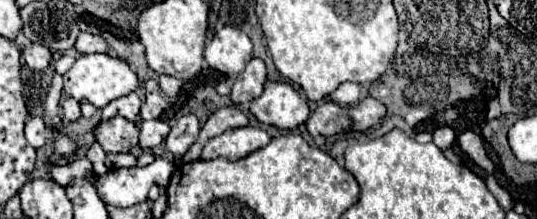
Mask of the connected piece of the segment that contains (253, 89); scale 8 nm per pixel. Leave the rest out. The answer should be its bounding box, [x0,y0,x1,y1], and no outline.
[231,59,267,105]

